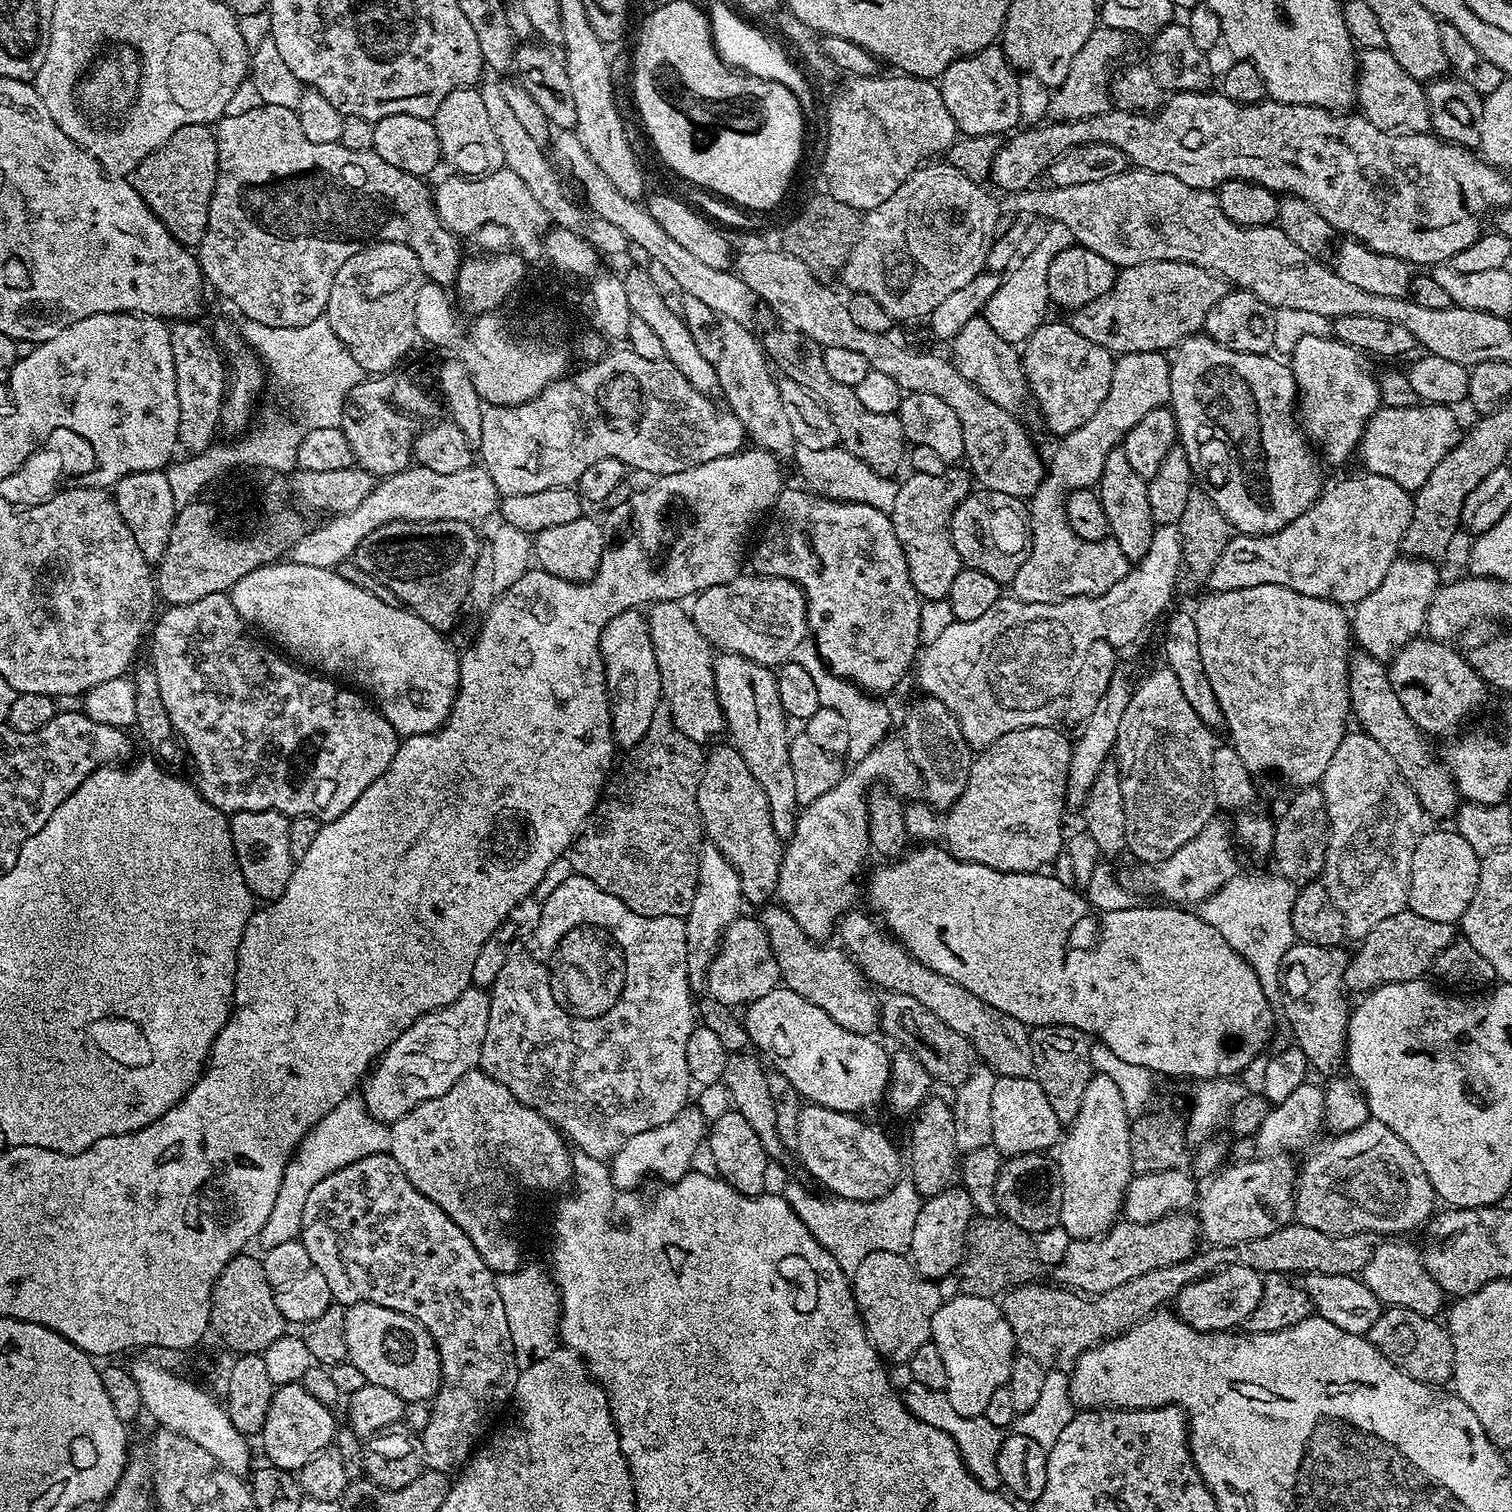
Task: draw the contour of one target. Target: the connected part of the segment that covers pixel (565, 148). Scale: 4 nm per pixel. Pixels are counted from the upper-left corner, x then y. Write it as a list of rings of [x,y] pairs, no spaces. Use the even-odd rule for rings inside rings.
[[[557,131],[551,137],[551,144],[550,152],[555,163],[561,169],[568,168],[569,174],[576,179],[577,186],[584,191],[583,203],[586,208],[588,203],[587,211],[589,213],[592,211],[591,215],[595,219],[605,220],[611,222],[613,226],[618,226],[622,229],[622,234],[626,234],[628,242],[638,242],[638,246],[645,248],[649,261],[659,262],[676,279],[683,295],[699,298],[704,305],[710,306],[710,310],[714,310],[716,315],[723,319],[746,325],[753,323],[752,319],[756,316],[756,308],[758,309],[756,295],[754,290],[750,290],[750,286],[746,286],[746,282],[742,282],[742,278],[737,276],[735,271],[706,266],[697,256],[690,254],[690,250],[685,250],[679,242],[674,242],[674,238],[670,238],[670,234],[666,234],[666,230],[662,230],[662,226],[654,222],[654,218],[643,203],[626,198],[626,194],[618,194],[614,182],[610,182],[606,174],[602,174],[598,162],[590,158],[586,146],[582,146],[575,131]]]

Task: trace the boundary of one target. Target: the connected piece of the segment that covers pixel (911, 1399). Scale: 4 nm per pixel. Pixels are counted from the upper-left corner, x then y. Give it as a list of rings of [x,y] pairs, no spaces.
[[[911,1379],[905,1384],[905,1388],[902,1388],[902,1399],[910,1414],[914,1414],[914,1418],[918,1418],[922,1422],[950,1434],[950,1438],[956,1443],[960,1456],[964,1459],[964,1464],[971,1476],[984,1488],[989,1490],[999,1489],[1001,1482],[996,1459],[998,1458],[998,1450],[1002,1439],[1001,1429],[995,1428],[983,1416],[958,1414],[950,1406],[944,1392],[931,1392],[926,1390],[926,1386],[922,1386],[922,1382],[914,1382]]]

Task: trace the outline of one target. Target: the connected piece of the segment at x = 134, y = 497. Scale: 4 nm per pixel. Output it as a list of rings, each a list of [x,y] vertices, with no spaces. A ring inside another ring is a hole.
[[[167,471],[126,474],[126,478],[114,485],[114,499],[118,506],[118,514],[122,514],[122,522],[130,526],[130,534],[134,534],[138,550],[142,550],[142,558],[146,558],[148,564],[159,565],[161,558],[166,554],[170,530],[174,530],[178,511],[174,490],[170,490]]]

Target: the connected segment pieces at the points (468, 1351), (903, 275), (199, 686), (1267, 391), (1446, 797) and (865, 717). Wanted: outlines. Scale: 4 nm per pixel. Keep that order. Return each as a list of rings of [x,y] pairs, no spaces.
[[[379,1152],[373,1156],[362,1158],[358,1162],[352,1162],[336,1170],[306,1197],[306,1206],[302,1206],[302,1222],[300,1223],[300,1235],[298,1237],[306,1246],[306,1254],[310,1254],[310,1262],[313,1268],[317,1268],[330,1286],[330,1294],[333,1301],[345,1306],[350,1304],[373,1304],[389,1308],[395,1312],[406,1314],[410,1319],[416,1320],[423,1328],[432,1335],[432,1341],[436,1343],[436,1349],[440,1355],[440,1389],[430,1404],[430,1422],[426,1422],[426,1430],[422,1434],[424,1442],[424,1467],[434,1472],[455,1473],[454,1470],[463,1469],[473,1455],[474,1449],[481,1443],[480,1435],[488,1428],[492,1415],[503,1406],[504,1403],[513,1399],[516,1383],[520,1377],[520,1369],[516,1367],[514,1358],[514,1342],[510,1342],[510,1326],[506,1322],[506,1309],[502,1306],[502,1297],[498,1294],[496,1285],[497,1273],[486,1266],[482,1254],[474,1250],[474,1242],[466,1238],[466,1234],[459,1226],[443,1212],[437,1204],[430,1202],[426,1194],[422,1194],[406,1178],[402,1166],[388,1152]]]
[[[928,162],[917,168],[915,172],[910,174],[910,178],[906,178],[906,182],[902,182],[902,186],[898,186],[898,190],[894,190],[894,194],[890,194],[890,198],[886,198],[886,202],[882,202],[882,206],[872,209],[863,217],[860,233],[856,235],[856,241],[850,250],[850,258],[846,258],[844,263],[842,279],[844,279],[845,286],[848,287],[847,291],[849,293],[870,294],[870,298],[874,298],[874,302],[878,302],[878,306],[882,306],[882,310],[886,310],[886,314],[890,314],[893,321],[896,322],[916,320],[919,316],[921,318],[931,316],[935,308],[942,306],[942,302],[946,302],[946,298],[950,298],[950,294],[962,290],[962,286],[966,286],[966,282],[973,280],[979,272],[985,271],[988,246],[996,232],[996,224],[1002,218],[999,202],[984,189],[984,186],[975,180],[966,178],[966,174],[962,174],[962,170],[958,170],[953,164],[936,163],[940,162]]]
[[[223,592],[209,594],[207,598],[198,598],[198,602],[165,607],[155,617],[150,629],[150,644],[152,640],[150,667],[154,670],[154,674],[158,674],[158,694],[162,698],[162,706],[166,706],[166,714],[170,714],[173,733],[182,741],[187,755],[188,752],[192,755],[192,764],[196,767],[197,781],[195,780],[195,783],[198,785],[200,795],[210,801],[219,812],[225,814],[245,812],[246,810],[274,810],[284,813],[289,818],[312,816],[321,822],[327,822],[346,814],[346,810],[350,810],[350,806],[354,806],[354,802],[358,802],[358,798],[362,798],[362,790],[366,790],[366,786],[370,786],[370,782],[382,778],[382,774],[388,769],[394,758],[401,737],[396,735],[394,726],[390,726],[390,722],[386,722],[386,718],[380,713],[379,708],[369,703],[359,691],[323,674],[297,666],[291,659],[281,655],[275,647],[269,646],[267,643],[259,644],[254,637],[248,636],[247,631],[249,632],[249,629],[243,618],[238,614],[238,610],[234,610],[231,595]]]
[[[1206,334],[1187,336],[1175,349],[1174,355],[1176,357],[1172,356],[1170,360],[1169,398],[1172,413],[1176,415],[1177,429],[1182,430],[1182,447],[1185,452],[1194,454],[1194,460],[1197,465],[1204,464],[1205,470],[1208,471],[1207,491],[1210,493],[1212,501],[1218,506],[1218,510],[1222,510],[1222,514],[1227,518],[1229,525],[1237,533],[1246,536],[1269,536],[1278,530],[1282,530],[1282,526],[1290,526],[1290,522],[1294,522],[1294,518],[1306,514],[1306,510],[1310,510],[1310,506],[1317,500],[1322,491],[1322,483],[1320,484],[1320,464],[1322,465],[1322,460],[1318,455],[1317,449],[1310,443],[1307,435],[1305,435],[1301,425],[1298,423],[1298,391],[1291,367],[1283,359],[1277,358],[1272,354],[1259,356],[1258,354],[1226,350],[1226,346],[1214,342]]]
[[[1359,650],[1351,653],[1348,661],[1348,699],[1350,712],[1357,720],[1359,727],[1394,758],[1402,778],[1414,790],[1418,802],[1429,817],[1451,817],[1457,811],[1458,793],[1452,775],[1439,759],[1432,757],[1428,749],[1429,741],[1425,733],[1402,710],[1402,702],[1398,702],[1398,694],[1394,694],[1394,686],[1390,686],[1387,667],[1376,660],[1369,652]]]
[[[809,637],[803,638],[797,644],[790,656],[791,663],[802,666],[809,672],[817,689],[819,704],[822,708],[834,709],[845,721],[849,733],[849,745],[846,750],[847,759],[851,763],[861,761],[862,758],[887,739],[890,728],[890,710],[877,697],[870,695],[857,687],[852,681],[844,680],[833,675],[817,652],[816,644]]]

